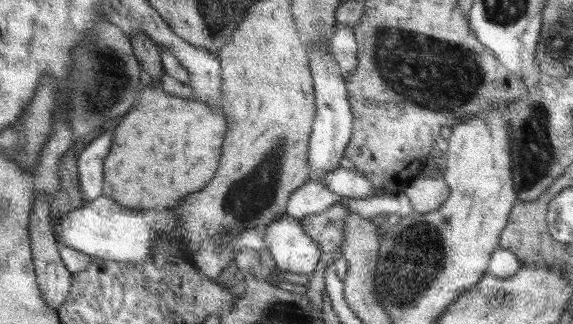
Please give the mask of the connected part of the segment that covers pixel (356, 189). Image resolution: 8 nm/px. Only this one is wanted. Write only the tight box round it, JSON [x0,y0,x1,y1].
[322,166,374,200]

